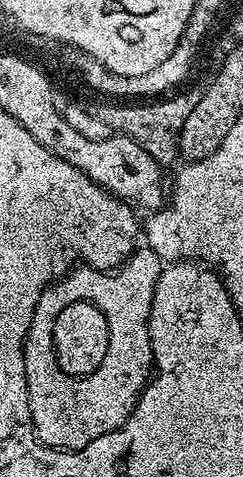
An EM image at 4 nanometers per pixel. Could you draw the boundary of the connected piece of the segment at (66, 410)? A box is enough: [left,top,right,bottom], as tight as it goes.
[21,245,163,451]

